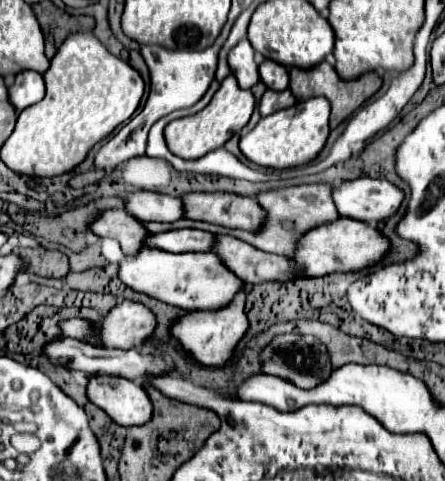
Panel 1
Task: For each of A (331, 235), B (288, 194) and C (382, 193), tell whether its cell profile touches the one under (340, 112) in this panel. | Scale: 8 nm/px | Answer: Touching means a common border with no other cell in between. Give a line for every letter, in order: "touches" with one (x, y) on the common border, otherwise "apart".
A: apart
B: apart
C: apart

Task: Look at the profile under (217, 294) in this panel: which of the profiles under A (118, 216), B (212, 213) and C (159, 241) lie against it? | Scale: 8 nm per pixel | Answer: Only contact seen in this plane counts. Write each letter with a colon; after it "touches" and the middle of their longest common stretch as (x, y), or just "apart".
A: touches (134, 253)
B: apart
C: touches (174, 252)

